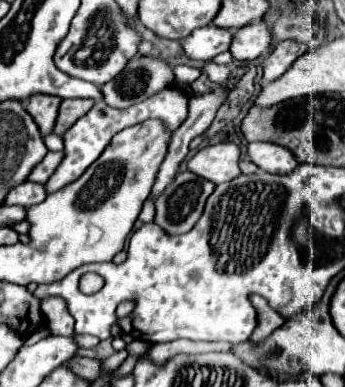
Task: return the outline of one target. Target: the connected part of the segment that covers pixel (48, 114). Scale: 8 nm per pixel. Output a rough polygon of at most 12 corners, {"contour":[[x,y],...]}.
{"contour":[[31,95],[25,109],[49,135],[57,119],[61,99],[53,95]]}

